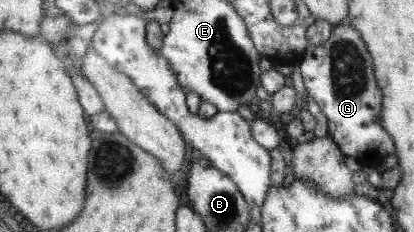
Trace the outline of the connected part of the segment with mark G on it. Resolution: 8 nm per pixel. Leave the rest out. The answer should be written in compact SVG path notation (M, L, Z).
M346 23L335 25L332 28L331 36L325 43L321 43L319 45L309 45L309 49L304 50L304 56L301 57L299 66L308 96L311 96L311 98L317 102L321 112L323 112L323 114L327 117L327 121L329 123L329 136L333 139L333 142L337 143L337 146L340 147L345 154L356 158L365 170L377 168L377 164L379 164L379 162L383 162L383 158L385 158L385 156L389 156L389 154L395 154L396 143L393 142L393 139L391 139L391 135L389 135L389 133L383 129L382 123L380 122L381 98L383 98L383 92L381 92L379 85L377 85L375 69L373 69L373 59L371 59L371 55L369 54L367 43L364 41L363 36L360 34L360 31L356 29L356 27Z

